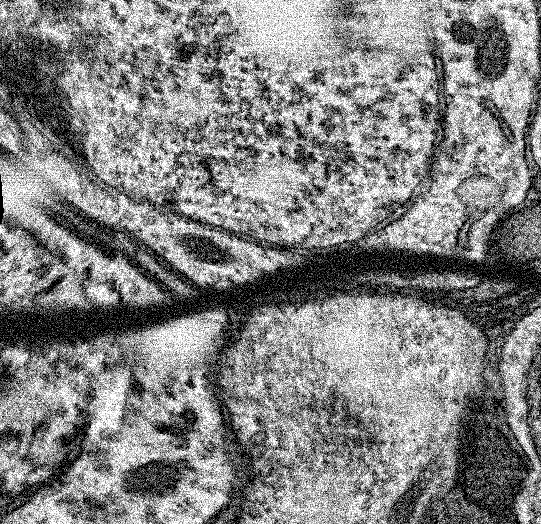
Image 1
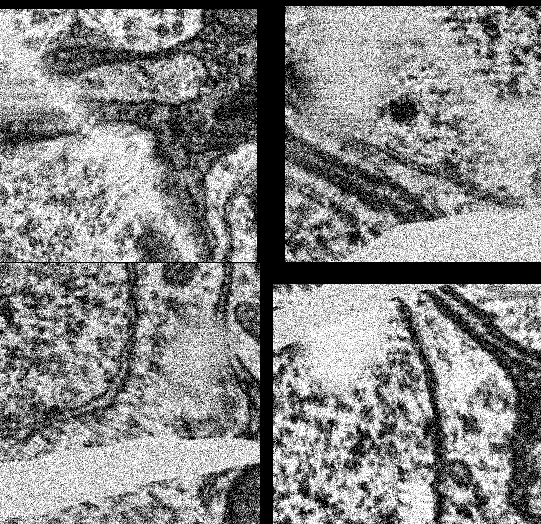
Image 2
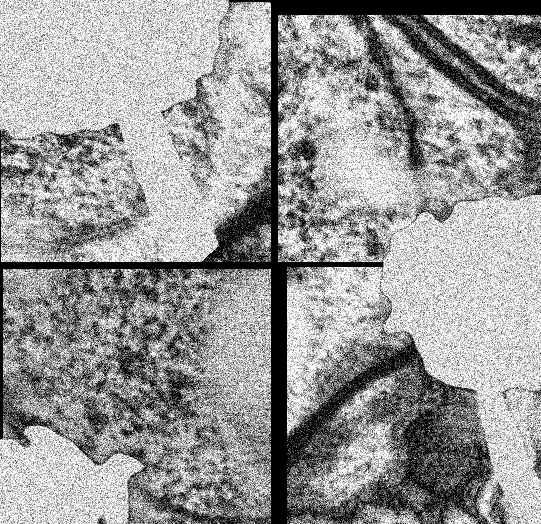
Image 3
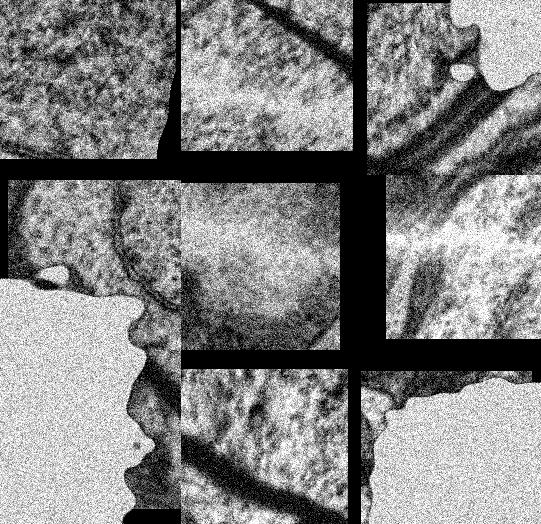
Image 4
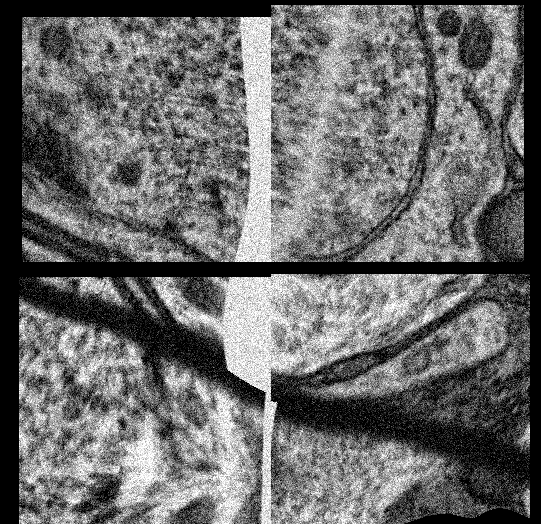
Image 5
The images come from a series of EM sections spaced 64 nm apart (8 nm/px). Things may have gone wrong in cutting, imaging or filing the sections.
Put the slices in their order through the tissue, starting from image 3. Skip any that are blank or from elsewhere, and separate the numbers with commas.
3, 4, 2, 5, 1

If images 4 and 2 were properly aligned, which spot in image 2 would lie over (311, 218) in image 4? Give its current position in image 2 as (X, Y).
(22, 173)

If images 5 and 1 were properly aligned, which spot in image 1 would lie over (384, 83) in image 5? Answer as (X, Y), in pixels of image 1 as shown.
(385, 86)

